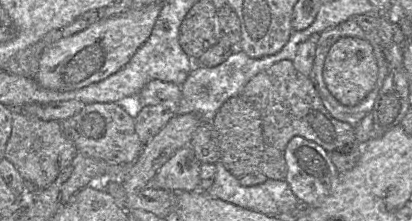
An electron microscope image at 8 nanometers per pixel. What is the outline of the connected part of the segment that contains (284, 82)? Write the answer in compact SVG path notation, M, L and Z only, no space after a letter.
M281 60L252 77L241 95L251 101L261 115L263 154L260 171L268 179L285 179L285 148L294 136L312 141L328 153L350 146L356 141L354 127L335 119L327 111L310 78L297 72L290 60Z

